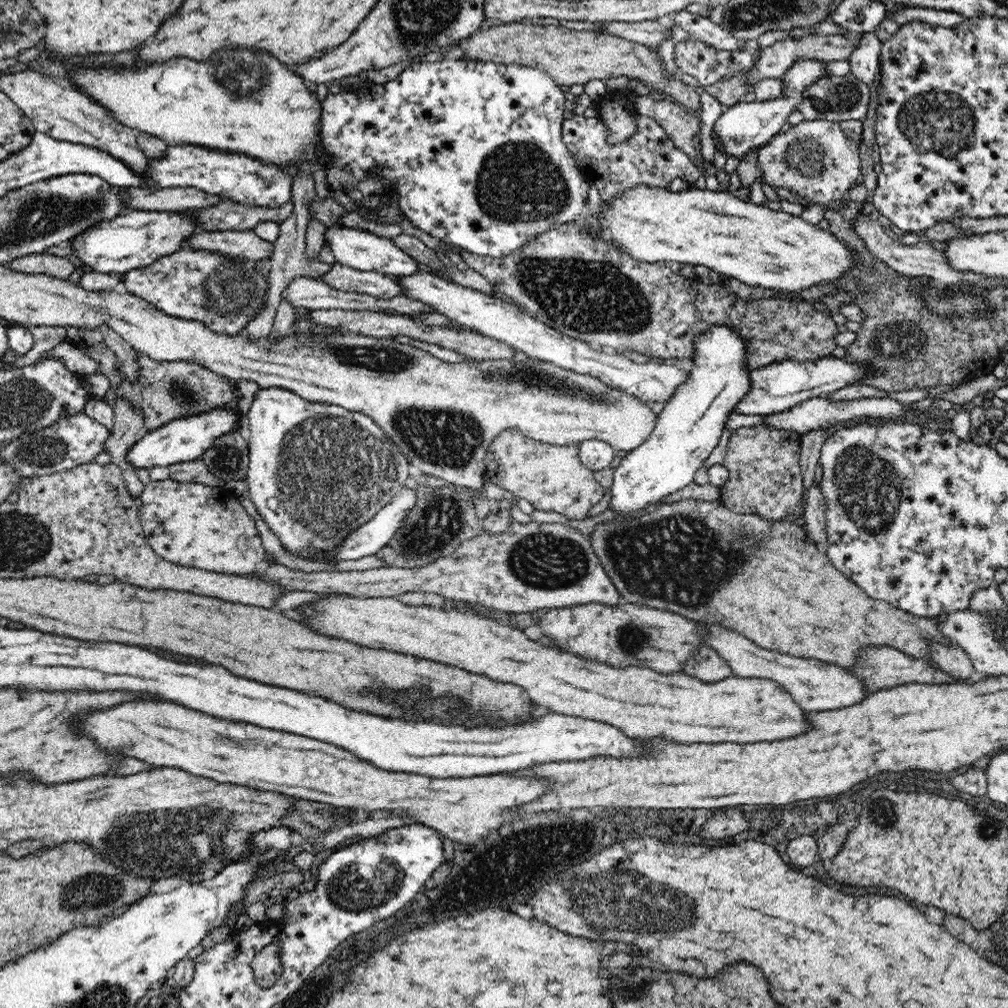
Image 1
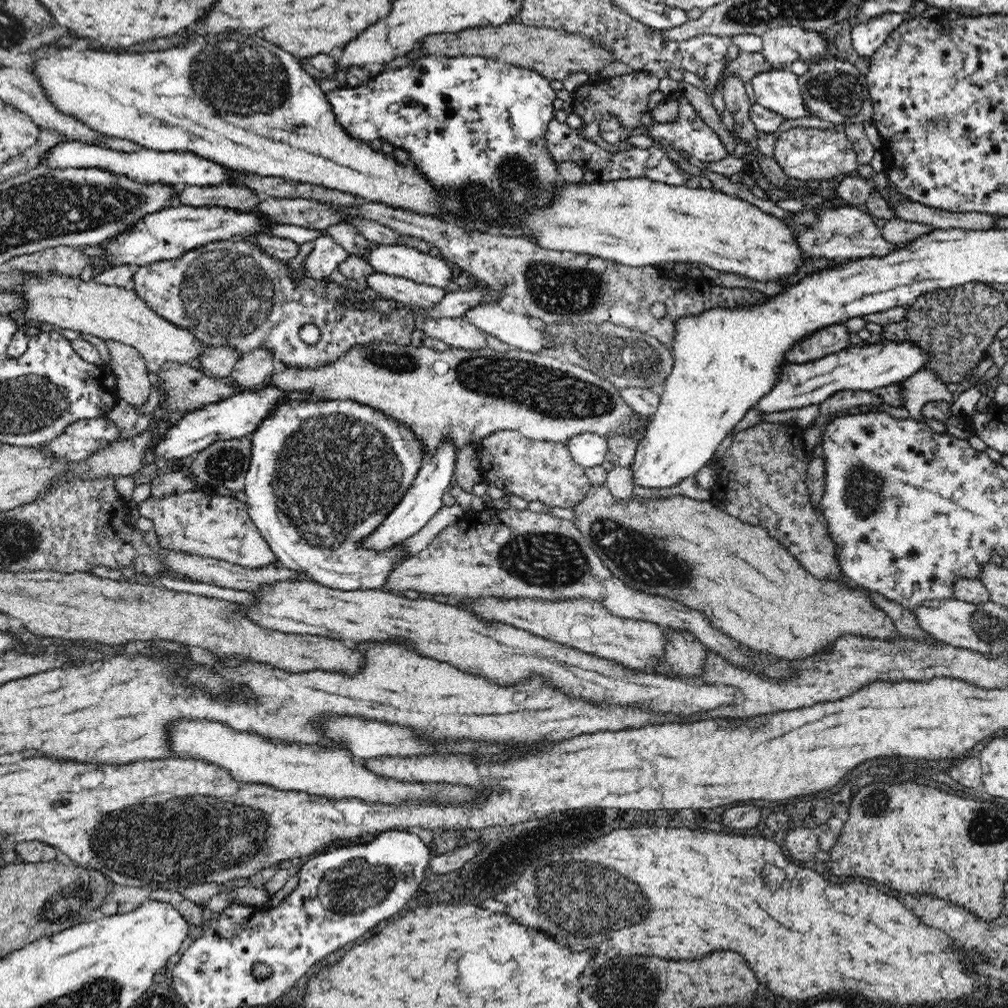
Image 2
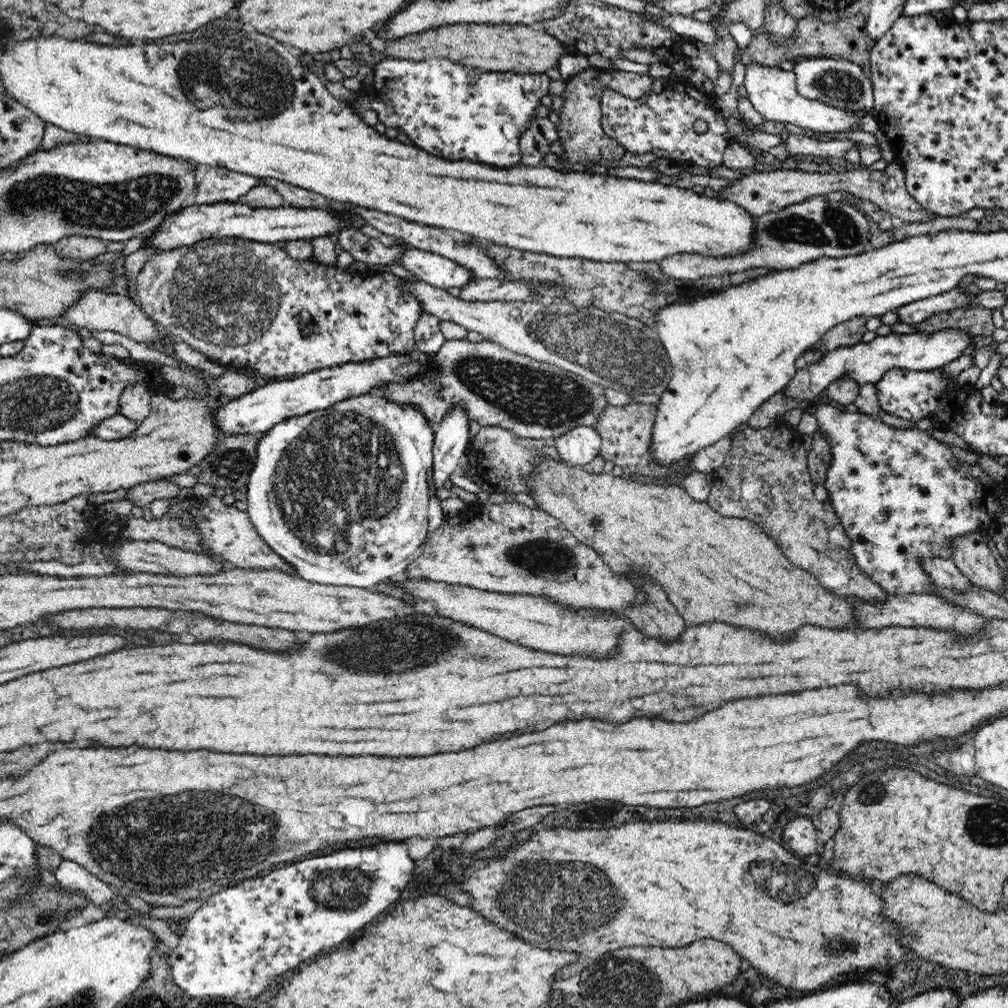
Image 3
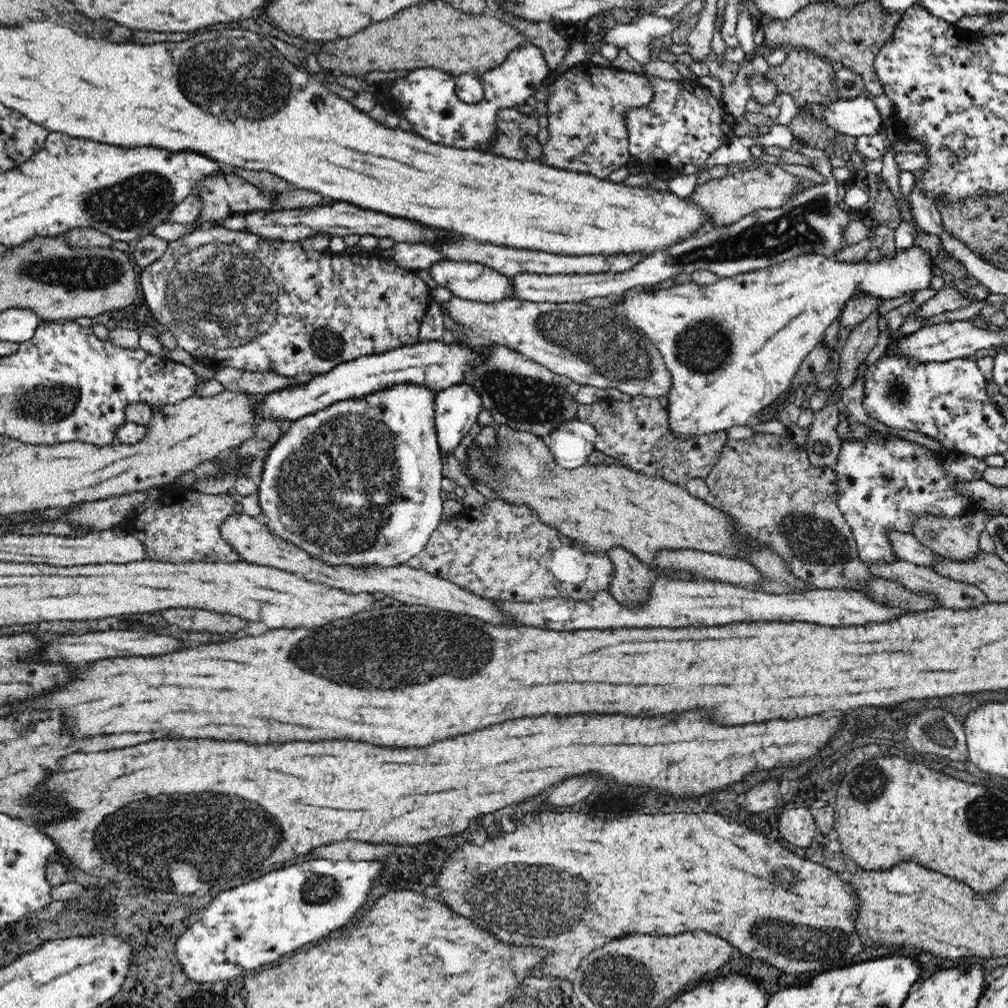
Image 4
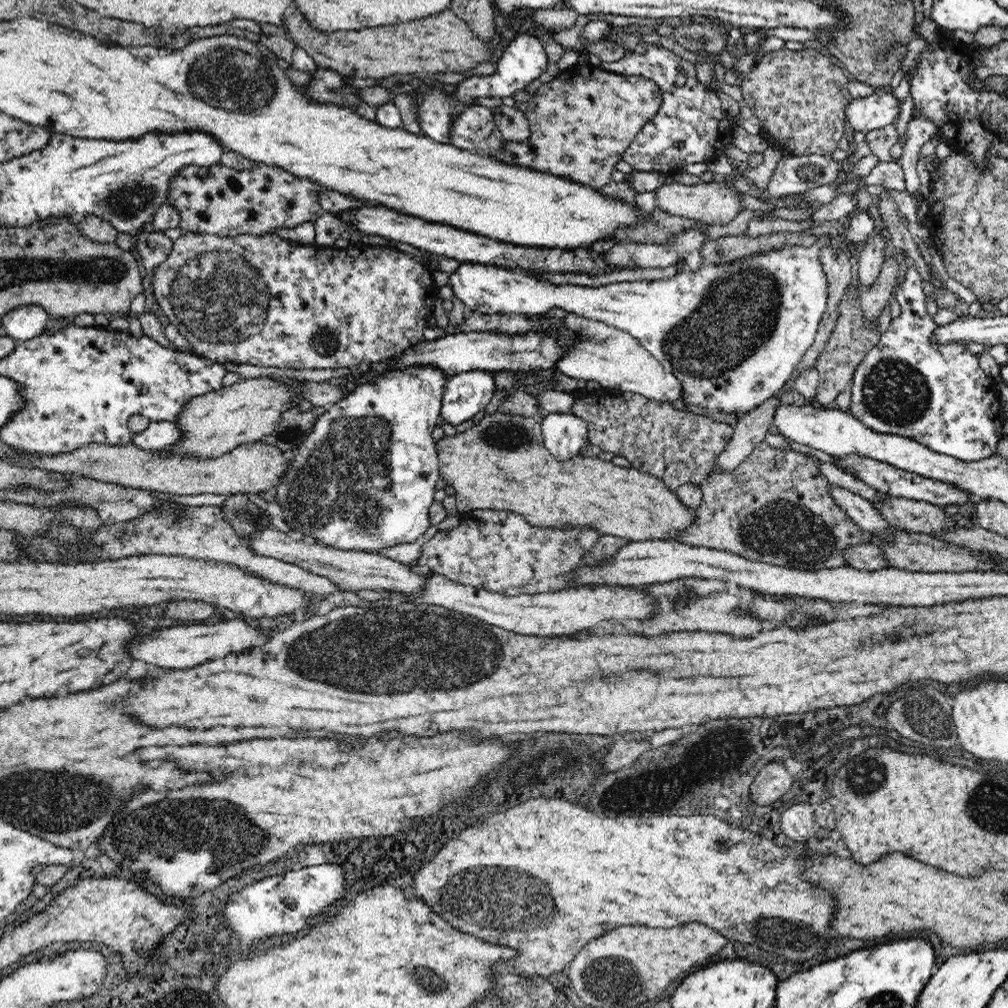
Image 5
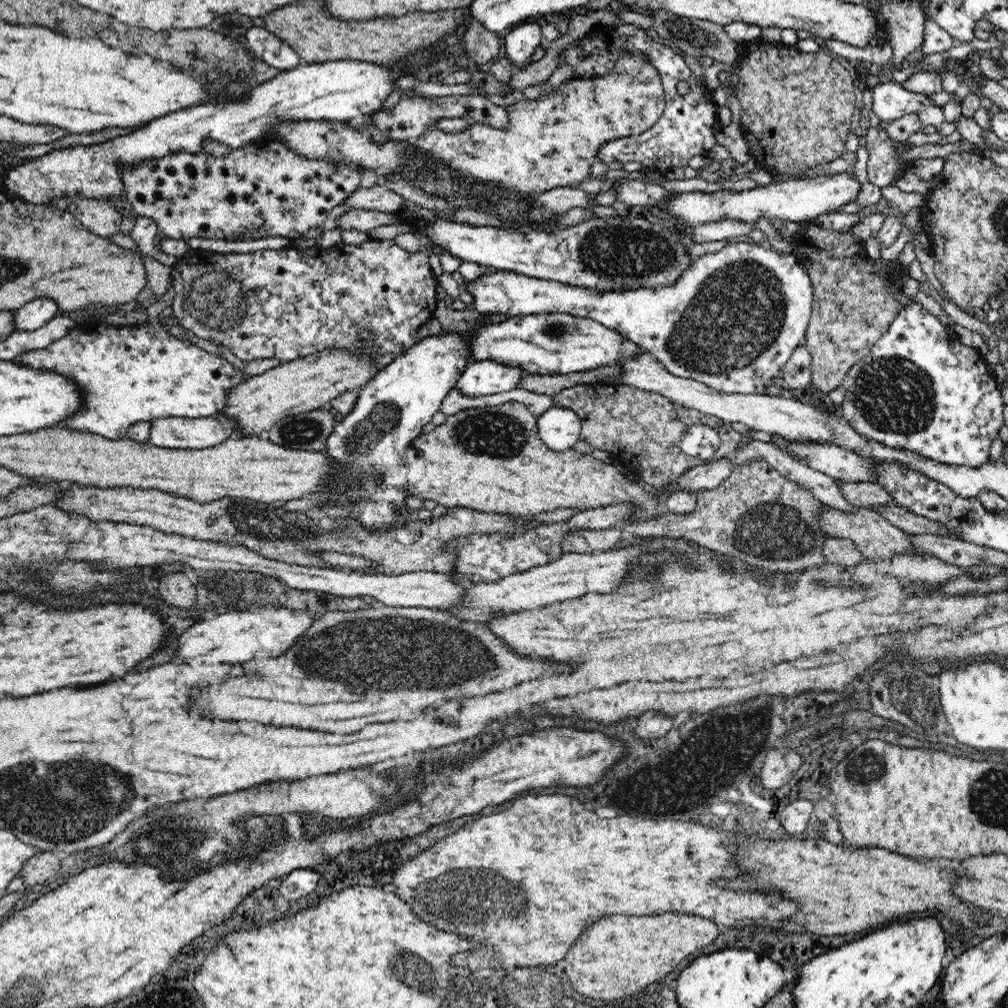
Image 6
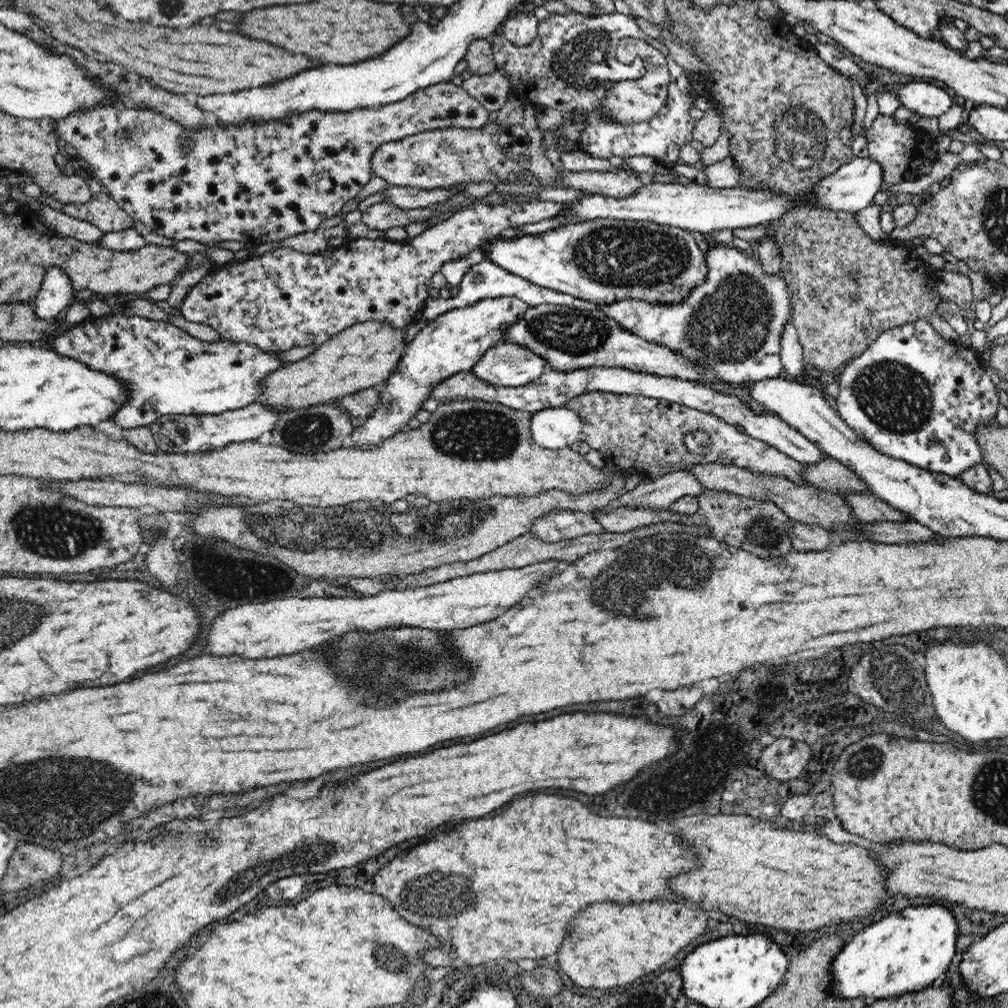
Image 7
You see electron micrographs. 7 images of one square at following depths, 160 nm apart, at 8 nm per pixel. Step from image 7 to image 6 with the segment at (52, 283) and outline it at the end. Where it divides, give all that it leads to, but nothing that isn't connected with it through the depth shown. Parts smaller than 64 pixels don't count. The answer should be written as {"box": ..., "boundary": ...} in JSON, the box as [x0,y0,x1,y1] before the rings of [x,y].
{"box":[13,298,61,332],"boundary":[[[38,298],[28,302],[15,310],[13,314],[14,330],[28,332],[44,326],[52,318],[61,315],[50,298]]]}

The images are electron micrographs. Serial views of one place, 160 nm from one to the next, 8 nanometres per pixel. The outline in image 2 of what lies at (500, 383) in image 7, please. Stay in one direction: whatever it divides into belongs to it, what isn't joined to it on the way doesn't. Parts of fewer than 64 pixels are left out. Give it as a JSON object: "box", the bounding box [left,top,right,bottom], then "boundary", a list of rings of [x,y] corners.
{"box":[356,441,456,551],"boundary":[[[444,441],[437,448],[437,451],[420,466],[414,482],[408,486],[408,490],[399,504],[390,510],[390,514],[376,526],[376,530],[372,530],[368,536],[364,536],[360,542],[356,543],[362,549],[381,551],[400,545],[406,538],[420,532],[428,524],[428,520],[444,506],[442,496],[444,496],[444,490],[451,484],[452,476],[455,474],[454,464],[456,464],[456,449],[452,447],[450,441]]]}

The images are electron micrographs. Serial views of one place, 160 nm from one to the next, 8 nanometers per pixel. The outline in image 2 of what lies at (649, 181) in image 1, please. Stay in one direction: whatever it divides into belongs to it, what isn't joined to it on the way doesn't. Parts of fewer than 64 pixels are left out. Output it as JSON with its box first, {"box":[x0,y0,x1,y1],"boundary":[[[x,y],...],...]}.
{"box":[547,119,696,186],"boundary":[[[556,119],[551,120],[547,132],[547,149],[552,153],[556,162],[561,163],[564,161],[572,161],[580,165],[584,173],[587,170],[590,170],[590,172],[596,174],[597,180],[602,182],[610,182],[620,179],[645,178],[660,181],[672,186],[688,186],[688,182],[696,176],[693,173],[682,169],[680,164],[678,164],[678,156],[674,156],[671,152],[669,153],[669,149],[665,145],[662,145],[660,141],[654,140],[652,146],[648,148],[628,146],[623,152],[610,153],[609,151],[604,151],[603,148],[600,148],[600,146],[593,140],[583,138],[581,135],[582,129],[583,127],[572,128],[568,123],[561,123]]]}

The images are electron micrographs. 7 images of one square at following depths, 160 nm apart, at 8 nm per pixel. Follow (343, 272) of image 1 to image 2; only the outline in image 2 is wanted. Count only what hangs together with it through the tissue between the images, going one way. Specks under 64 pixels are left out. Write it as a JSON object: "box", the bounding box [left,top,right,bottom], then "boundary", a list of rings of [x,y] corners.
{"box":[365,272,445,308],"boundary":[[[374,272],[366,275],[365,281],[367,287],[382,299],[392,299],[404,305],[420,308],[430,308],[445,296],[442,288],[419,284],[415,280],[399,276]]]}

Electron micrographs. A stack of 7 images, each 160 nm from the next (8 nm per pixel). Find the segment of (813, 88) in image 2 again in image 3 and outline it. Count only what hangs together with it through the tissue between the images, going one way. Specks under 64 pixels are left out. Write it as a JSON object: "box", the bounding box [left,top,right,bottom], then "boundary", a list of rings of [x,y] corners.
{"box":[794,57,873,116],"boundary":[[[810,57],[795,61],[794,69],[798,92],[809,99],[822,101],[828,106],[834,106],[840,110],[848,111],[856,115],[864,116],[873,108],[873,92],[869,77],[853,62],[832,57]]]}

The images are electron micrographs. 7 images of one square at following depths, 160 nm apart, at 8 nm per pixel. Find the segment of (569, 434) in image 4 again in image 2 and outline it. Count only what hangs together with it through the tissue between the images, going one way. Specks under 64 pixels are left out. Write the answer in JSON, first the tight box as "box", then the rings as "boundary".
{"box":[567,433,609,468],"boundary":[[[582,433],[567,442],[572,458],[586,468],[594,468],[606,462],[609,448],[607,440],[597,434]]]}

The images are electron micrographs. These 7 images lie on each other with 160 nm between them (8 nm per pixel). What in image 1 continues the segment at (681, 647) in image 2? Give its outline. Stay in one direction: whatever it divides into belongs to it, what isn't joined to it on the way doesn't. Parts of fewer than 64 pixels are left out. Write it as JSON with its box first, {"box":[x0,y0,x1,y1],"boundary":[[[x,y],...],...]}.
{"box":[683,646,734,683],"boundary":[[[710,646],[702,647],[683,666],[683,672],[706,683],[716,683],[734,676],[730,665]]]}

